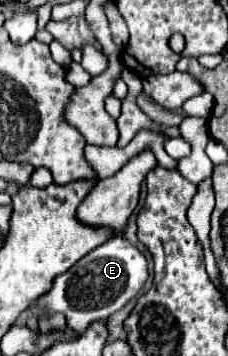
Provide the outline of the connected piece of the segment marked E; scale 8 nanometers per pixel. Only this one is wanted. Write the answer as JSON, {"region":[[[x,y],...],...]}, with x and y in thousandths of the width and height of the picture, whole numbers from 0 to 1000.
{"region":[[[482,666],[456,688],[395,705],[281,772],[237,784],[228,812],[149,846],[149,874],[175,885],[193,868],[272,874],[298,896],[298,919],[368,935],[404,902],[474,896],[491,879],[535,868],[649,784],[649,739],[632,716],[544,666]]]}

